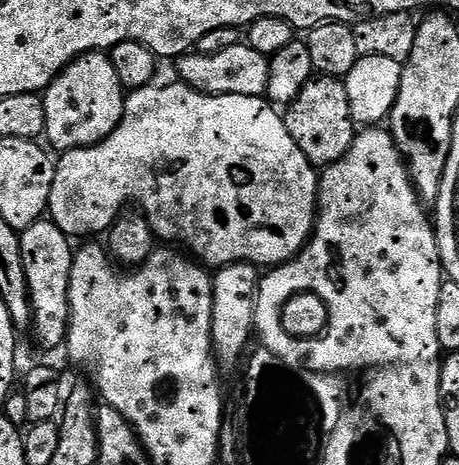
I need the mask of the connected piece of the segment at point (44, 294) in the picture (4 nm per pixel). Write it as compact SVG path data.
M50 219L34 221L29 228L22 230L21 251L25 265L25 279L31 300L31 323L33 334L47 349L55 349L64 344L67 338L67 319L71 312L67 307L69 275L73 245Z

